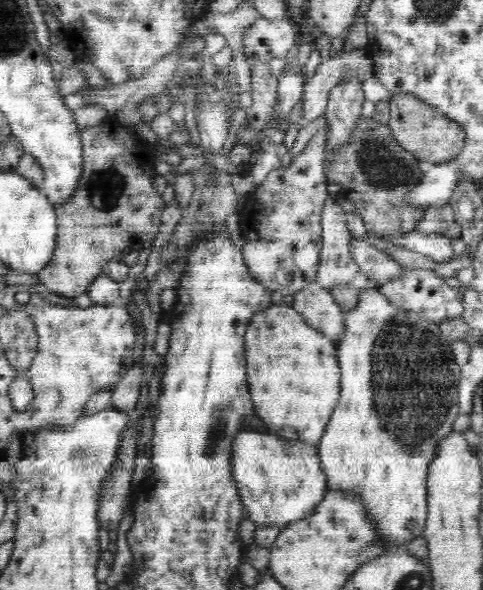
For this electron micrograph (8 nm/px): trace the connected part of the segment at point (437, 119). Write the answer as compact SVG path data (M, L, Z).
M410 93L394 94L389 100L389 126L396 141L405 150L413 152L420 161L433 164L452 159L464 145L465 134L462 125L434 106L416 98Z

